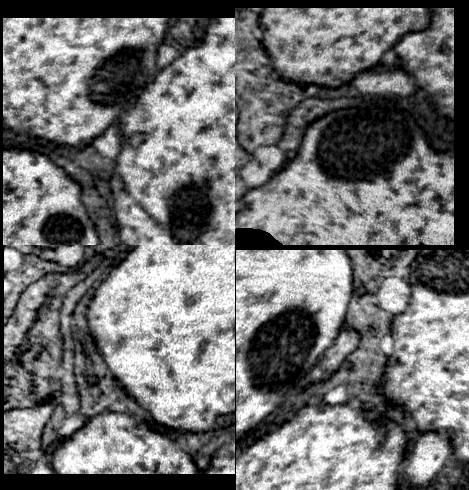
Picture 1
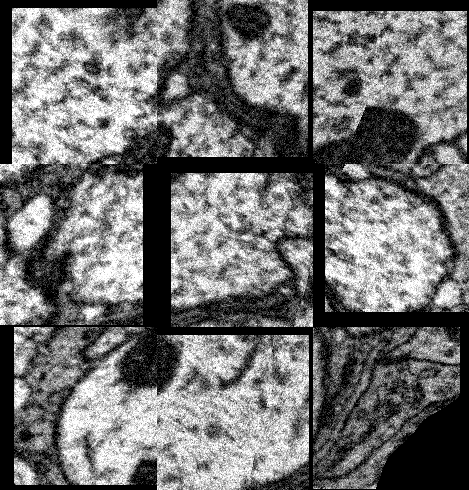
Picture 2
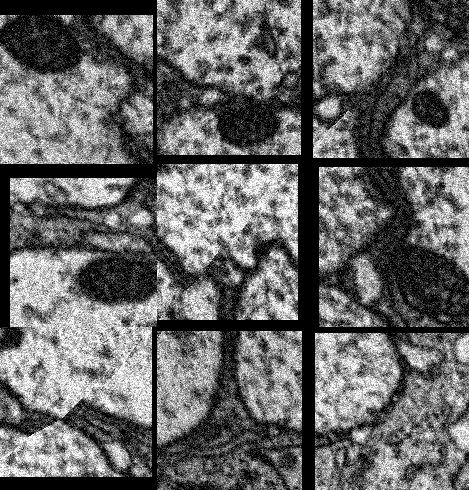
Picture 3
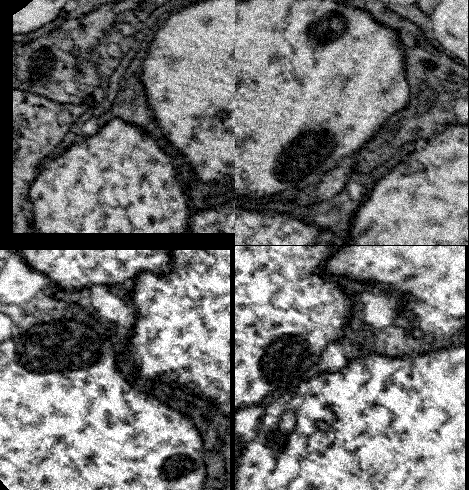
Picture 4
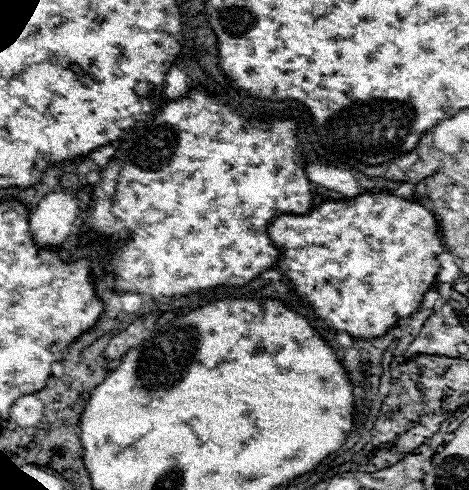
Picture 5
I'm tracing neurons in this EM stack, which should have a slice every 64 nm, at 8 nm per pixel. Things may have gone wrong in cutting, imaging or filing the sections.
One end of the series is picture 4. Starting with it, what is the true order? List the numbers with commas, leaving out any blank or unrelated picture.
4, 3, 5, 2, 1

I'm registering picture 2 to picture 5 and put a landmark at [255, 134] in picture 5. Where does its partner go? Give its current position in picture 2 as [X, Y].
[248, 138]

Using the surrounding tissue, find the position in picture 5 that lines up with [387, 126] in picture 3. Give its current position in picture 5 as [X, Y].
[233, 68]

